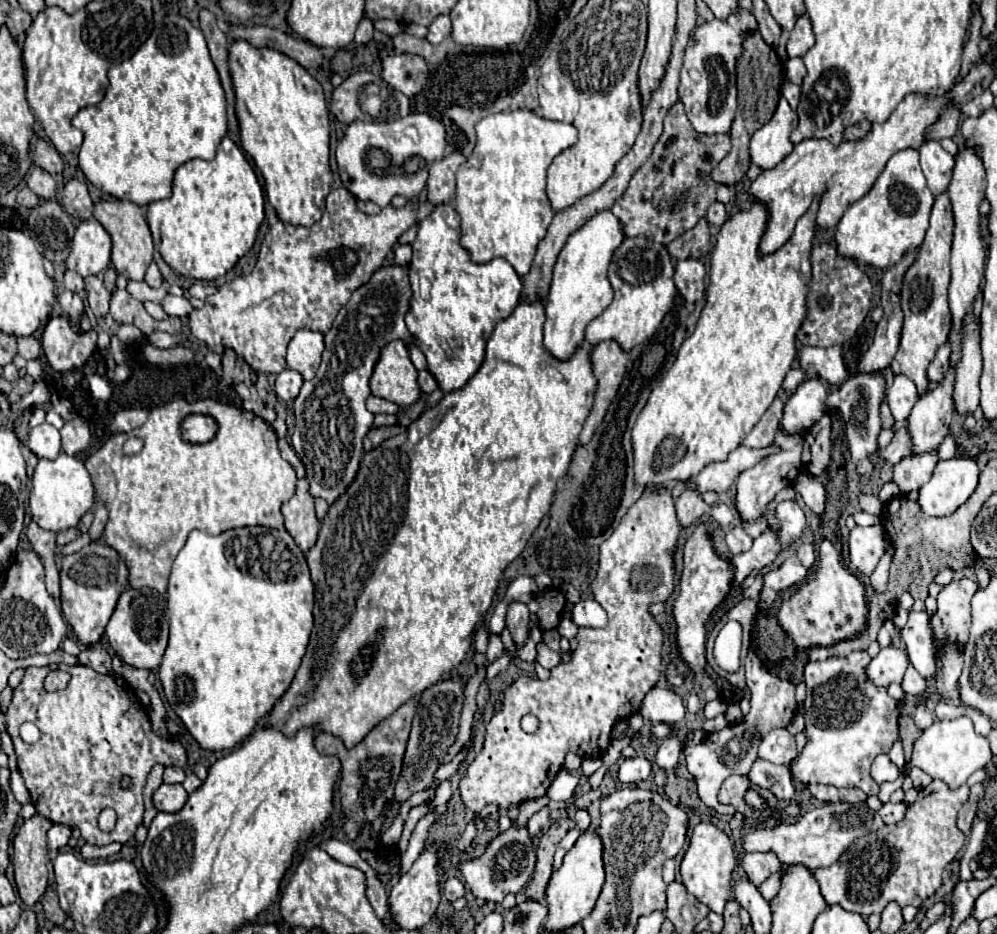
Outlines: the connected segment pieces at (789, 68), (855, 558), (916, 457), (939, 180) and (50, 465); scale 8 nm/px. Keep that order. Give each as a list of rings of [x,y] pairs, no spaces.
[[[790,58],[784,64],[785,67],[785,78],[796,85],[802,85],[802,79],[806,75],[806,67],[802,58]]]
[[[882,523],[854,527],[850,531],[850,563],[864,575],[872,575],[886,547],[890,545]]]
[[[938,451],[912,453],[894,465],[894,483],[902,493],[918,491],[930,477],[938,463]]]
[[[926,141],[920,153],[920,165],[934,197],[944,193],[952,179],[954,157],[948,151],[944,151],[938,141]]]
[[[60,453],[54,461],[40,459],[34,475],[32,475],[32,491],[30,491],[30,513],[32,519],[48,531],[64,531],[78,525],[80,517],[94,503],[94,485],[84,467],[84,463],[76,457]]]

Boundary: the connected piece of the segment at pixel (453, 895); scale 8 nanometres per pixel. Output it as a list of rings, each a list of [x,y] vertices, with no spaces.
[[[457,878],[447,879],[443,883],[442,891],[445,897],[451,902],[454,902],[455,900],[465,896],[464,885]]]

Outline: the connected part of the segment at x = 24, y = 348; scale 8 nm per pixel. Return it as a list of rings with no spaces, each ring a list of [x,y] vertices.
[[[20,337],[20,339],[18,339],[18,353],[20,353],[24,359],[36,359],[36,357],[40,355],[38,339],[34,339],[34,337]]]

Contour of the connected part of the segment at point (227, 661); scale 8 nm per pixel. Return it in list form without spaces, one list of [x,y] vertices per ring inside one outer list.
[[[240,527],[220,535],[192,531],[174,559],[166,603],[169,639],[158,669],[166,699],[202,749],[234,749],[272,711],[306,653],[314,625],[314,585],[306,557],[286,531],[284,535],[268,527]]]

